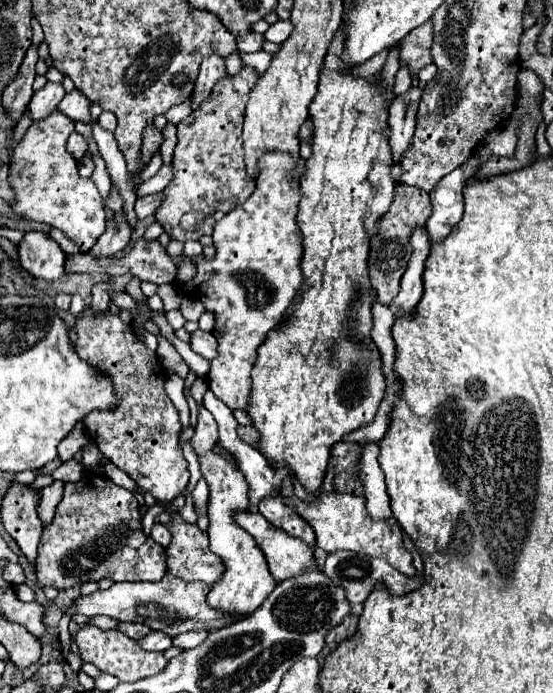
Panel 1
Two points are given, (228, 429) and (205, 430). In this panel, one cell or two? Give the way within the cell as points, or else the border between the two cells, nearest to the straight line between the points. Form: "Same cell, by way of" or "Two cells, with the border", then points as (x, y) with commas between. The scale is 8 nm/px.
Two cells, with the border (203, 408), (207, 409), (207, 411), (213, 414), (214, 419), (217, 421), (219, 429), (218, 447)

